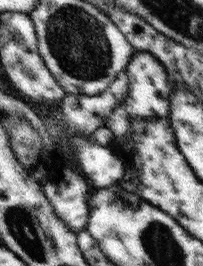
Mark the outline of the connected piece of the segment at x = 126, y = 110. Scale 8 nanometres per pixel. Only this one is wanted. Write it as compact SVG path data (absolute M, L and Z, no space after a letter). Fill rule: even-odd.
M136 50L125 71L128 74L130 92L128 97L113 109L108 123L103 126L113 131L116 142L123 143L127 140L132 145L130 122L137 117L169 117L173 87L162 62L156 56L151 56L151 53Z

